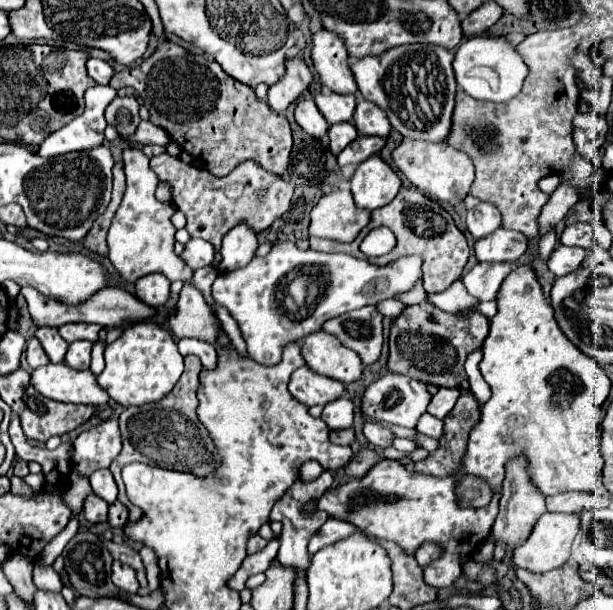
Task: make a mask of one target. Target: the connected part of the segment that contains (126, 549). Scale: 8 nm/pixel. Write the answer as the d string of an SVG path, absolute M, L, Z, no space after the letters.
M104 540L104 544L110 550L110 554L112 554L114 560L118 560L122 564L128 564L130 568L136 570L140 588L146 590L148 588L148 582L146 582L146 570L144 570L144 564L140 560L140 554L132 546L126 546L126 544L116 544L116 542L110 542L110 540Z

